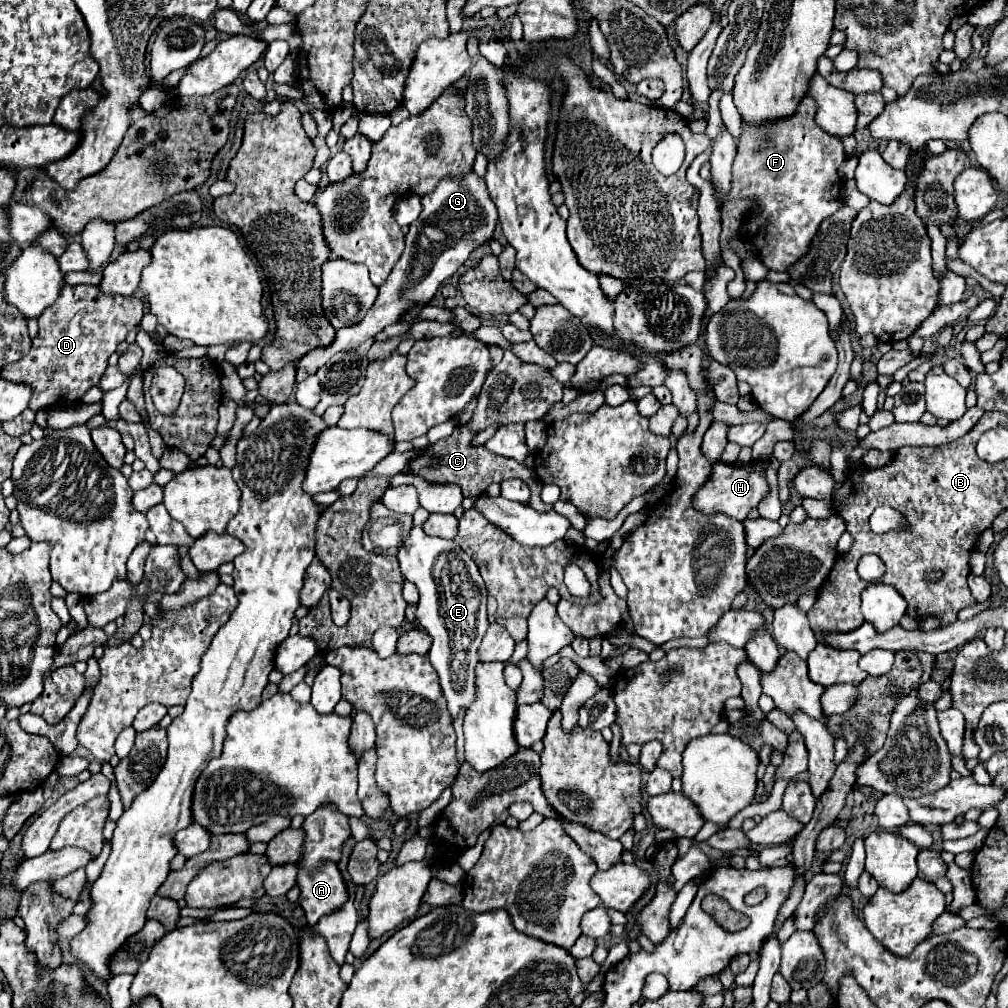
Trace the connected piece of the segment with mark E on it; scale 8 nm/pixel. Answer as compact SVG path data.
M412 527L410 535L398 551L402 575L412 581L420 591L420 603L416 617L420 627L434 639L428 651L428 661L440 677L440 687L448 703L448 713L456 719L462 711L468 711L472 699L476 699L474 669L478 663L476 651L488 629L486 621L486 587L478 573L476 563L456 545L440 537L430 537L422 527Z

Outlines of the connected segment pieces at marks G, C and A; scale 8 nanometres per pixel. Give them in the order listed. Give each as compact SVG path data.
M476 173L466 175L462 181L442 179L432 195L422 197L422 213L406 233L406 249L398 259L398 263L394 265L388 281L380 287L378 299L370 307L366 317L352 327L336 331L332 345L308 353L308 357L304 357L304 361L300 361L300 365L296 367L296 383L304 381L308 375L314 375L338 351L356 349L366 339L382 331L386 325L396 323L402 317L402 313L414 307L416 303L428 303L434 297L436 289L446 279L450 279L460 265L464 265L472 249L492 239L496 221L498 221L496 205L488 197L486 185L480 177L476 177Z
M462 423L458 427L454 427L454 433L446 439L440 439L436 443L430 443L428 447L422 449L422 453L418 457L414 457L410 463L408 463L408 475L414 475L414 477L422 477L424 481L428 483L436 483L436 485L460 485L462 487L462 493L464 497L470 497L470 499L476 499L478 495L482 495L492 483L500 483L500 481L506 481L508 477L520 477L522 481L528 481L530 489L534 491L532 493L532 499L534 499L534 509L538 511L550 511L553 509L553 505L546 505L540 501L540 489L542 489L542 483L538 483L536 479L536 473L524 465L520 465L518 461L514 459L508 459L508 457L500 457L492 451L488 451L484 445L472 445L472 439L476 437L476 433L468 427L468 423Z
M332 861L324 869L298 869L296 885L300 887L298 903L312 927L322 915L336 911L348 899L342 875Z

